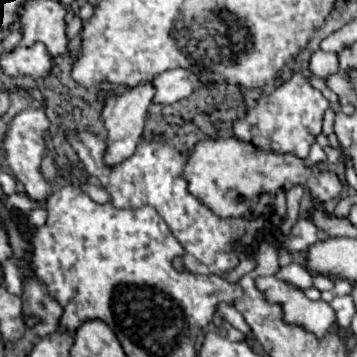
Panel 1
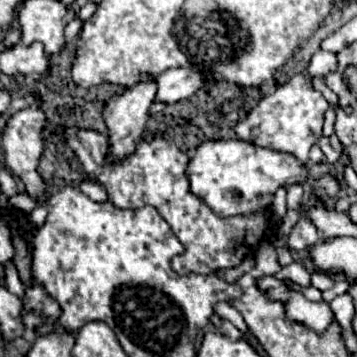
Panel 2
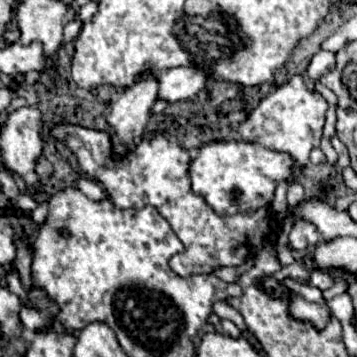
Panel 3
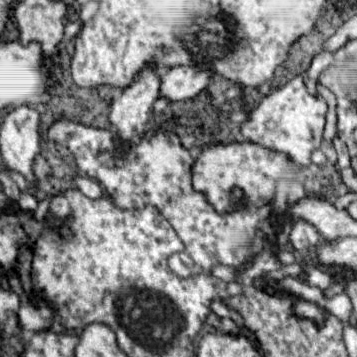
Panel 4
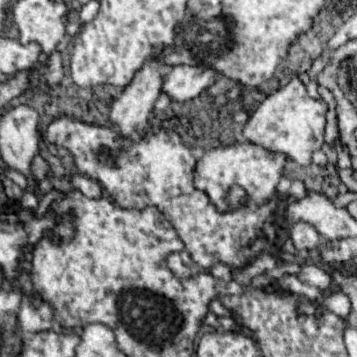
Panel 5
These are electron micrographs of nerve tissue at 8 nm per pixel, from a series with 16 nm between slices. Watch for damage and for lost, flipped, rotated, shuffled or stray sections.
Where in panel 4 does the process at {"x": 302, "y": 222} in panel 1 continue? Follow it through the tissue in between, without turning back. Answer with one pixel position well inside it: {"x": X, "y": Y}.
{"x": 303, "y": 236}

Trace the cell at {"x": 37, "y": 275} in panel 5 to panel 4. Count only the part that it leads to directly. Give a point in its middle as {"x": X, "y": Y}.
{"x": 114, "y": 271}

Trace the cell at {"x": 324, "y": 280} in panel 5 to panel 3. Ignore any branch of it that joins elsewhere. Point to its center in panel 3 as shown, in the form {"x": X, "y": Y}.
{"x": 321, "y": 280}

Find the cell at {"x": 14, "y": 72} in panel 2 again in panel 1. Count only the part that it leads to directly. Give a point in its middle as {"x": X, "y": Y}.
{"x": 36, "y": 61}

